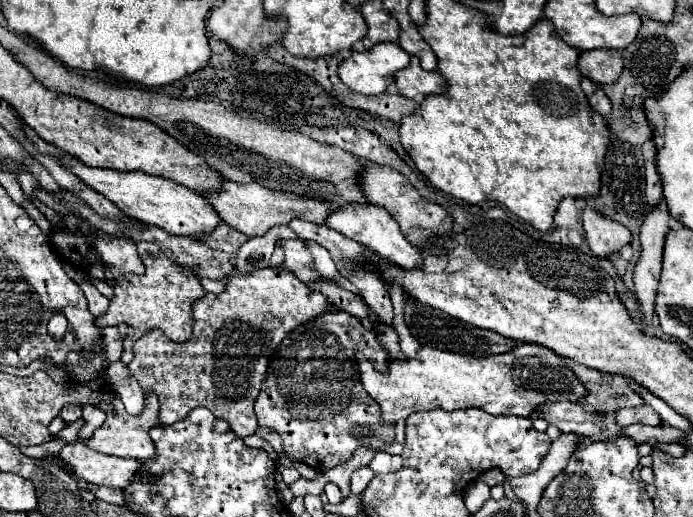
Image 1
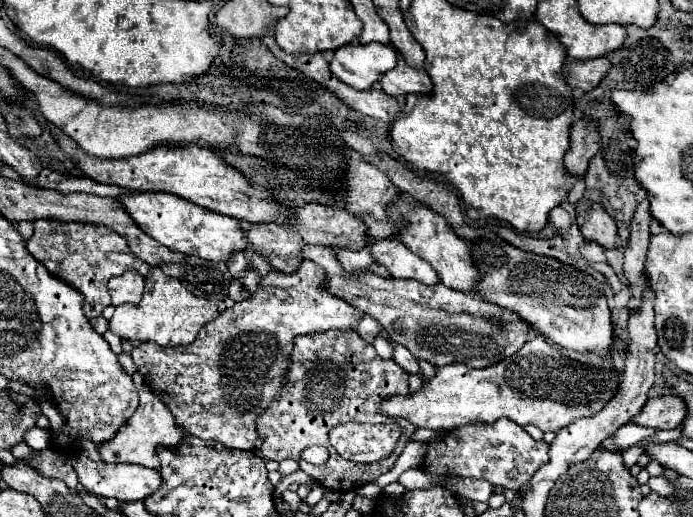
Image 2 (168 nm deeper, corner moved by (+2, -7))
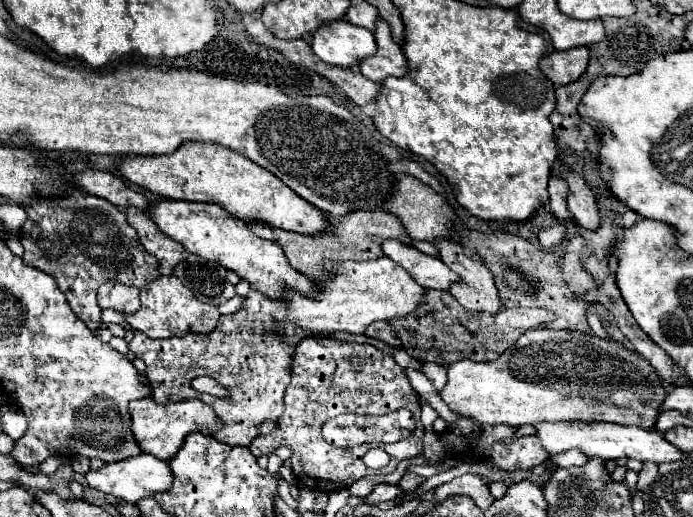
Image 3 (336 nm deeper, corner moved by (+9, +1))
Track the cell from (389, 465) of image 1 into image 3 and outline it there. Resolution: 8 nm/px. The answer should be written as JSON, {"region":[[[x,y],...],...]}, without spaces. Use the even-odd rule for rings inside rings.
{"region":[[[415,473],[405,474],[401,481],[397,484],[402,491],[414,491],[425,481],[425,478]]]}

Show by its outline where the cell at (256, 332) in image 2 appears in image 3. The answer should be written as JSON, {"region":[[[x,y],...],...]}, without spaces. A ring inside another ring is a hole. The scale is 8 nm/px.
{"region":[[[380,257],[376,261],[344,261],[340,265],[334,265],[326,261],[326,269],[338,269],[338,275],[328,281],[316,281],[320,285],[320,291],[316,291],[314,299],[308,299],[300,293],[288,291],[286,301],[272,301],[266,295],[262,295],[256,289],[250,289],[248,299],[244,299],[244,309],[232,315],[222,315],[216,329],[208,335],[192,335],[186,337],[168,337],[168,339],[150,339],[144,333],[134,333],[134,339],[128,343],[130,351],[136,353],[136,357],[146,361],[146,375],[150,379],[152,387],[152,399],[158,405],[168,405],[184,399],[200,399],[206,405],[210,405],[216,415],[222,419],[222,429],[208,435],[220,439],[228,445],[242,445],[248,447],[260,433],[258,425],[264,421],[278,421],[284,411],[284,391],[290,383],[290,363],[292,353],[296,349],[296,343],[302,341],[306,335],[318,331],[318,333],[334,333],[334,331],[348,331],[348,333],[364,333],[366,327],[374,321],[390,321],[398,317],[406,317],[416,311],[418,305],[424,303],[426,289],[420,287],[410,273],[406,273],[398,263],[394,263],[388,257]],[[198,375],[214,377],[222,387],[230,391],[230,397],[218,399],[212,395],[198,393],[190,387],[190,381]]]}

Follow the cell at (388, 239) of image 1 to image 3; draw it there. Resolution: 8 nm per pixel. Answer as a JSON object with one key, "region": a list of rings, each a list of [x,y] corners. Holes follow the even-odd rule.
{"region":[[[388,239],[382,245],[382,251],[392,261],[400,263],[412,275],[412,279],[420,283],[424,289],[448,291],[452,283],[460,281],[460,277],[452,269],[448,269],[438,257],[424,255],[416,247]]]}

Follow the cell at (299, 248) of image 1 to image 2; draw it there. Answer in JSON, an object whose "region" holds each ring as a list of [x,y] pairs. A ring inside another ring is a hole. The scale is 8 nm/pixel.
{"region":[[[315,245],[305,247],[305,251],[301,251],[303,259],[309,259],[319,267],[323,267],[327,291],[349,301],[351,307],[369,313],[389,331],[393,341],[405,345],[415,357],[421,357],[437,367],[447,363],[489,367],[517,353],[529,337],[527,323],[523,323],[515,313],[503,311],[493,303],[479,299],[475,293],[465,295],[441,283],[429,287],[413,279],[393,279],[393,277],[383,279],[371,271],[349,277],[333,255],[335,253],[329,247],[315,247]],[[489,315],[505,319],[505,327],[503,329],[493,327],[487,321]]]}

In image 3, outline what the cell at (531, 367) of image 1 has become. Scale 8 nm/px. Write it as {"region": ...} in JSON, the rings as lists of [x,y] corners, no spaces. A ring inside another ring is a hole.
{"region":[[[530,329],[518,341],[522,343],[516,343],[510,347],[510,351],[504,351],[496,361],[474,363],[470,359],[462,359],[452,363],[448,367],[448,383],[440,393],[444,403],[458,415],[476,419],[482,425],[506,423],[520,427],[524,423],[534,425],[538,421],[608,421],[620,425],[638,425],[646,431],[654,429],[668,387],[650,367],[648,359],[642,359],[642,355],[636,351],[622,343],[606,341],[580,331]]]}

